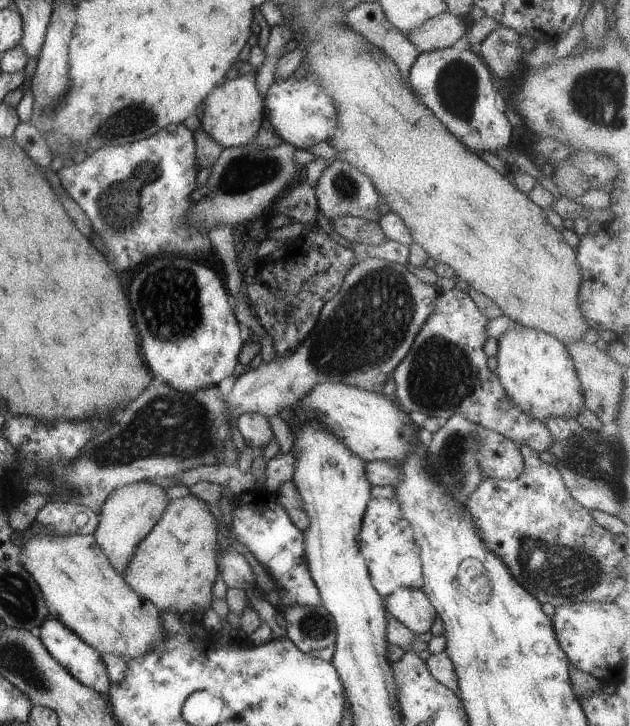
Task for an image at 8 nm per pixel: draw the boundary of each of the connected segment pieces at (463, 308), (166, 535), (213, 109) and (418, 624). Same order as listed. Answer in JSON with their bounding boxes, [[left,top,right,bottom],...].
[[393,287,553,454],[123,495,218,616],[201,68,265,148],[383,588,438,636]]

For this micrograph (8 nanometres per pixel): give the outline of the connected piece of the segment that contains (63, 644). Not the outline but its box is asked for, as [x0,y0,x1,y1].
[39,617,111,695]

